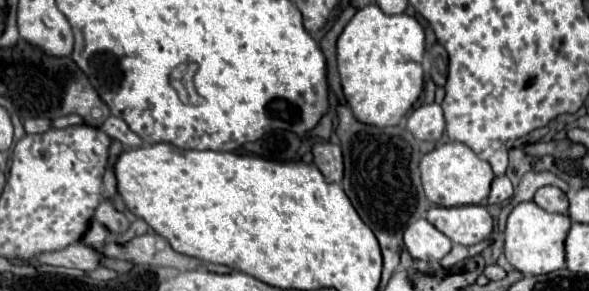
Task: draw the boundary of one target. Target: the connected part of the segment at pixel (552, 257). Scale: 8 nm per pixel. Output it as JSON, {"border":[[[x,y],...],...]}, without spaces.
{"border":[[[525,201],[513,207],[507,227],[505,227],[505,247],[503,253],[507,261],[521,273],[541,275],[565,267],[565,237],[571,227],[567,215],[557,215],[541,209],[533,201]]]}

